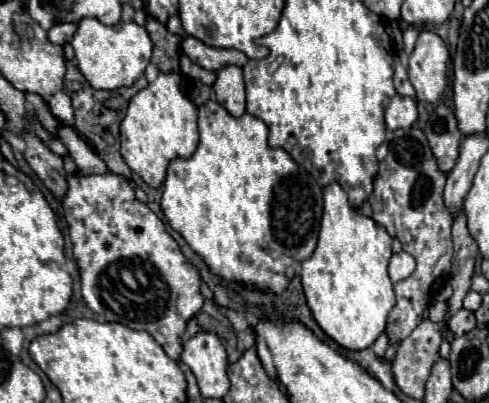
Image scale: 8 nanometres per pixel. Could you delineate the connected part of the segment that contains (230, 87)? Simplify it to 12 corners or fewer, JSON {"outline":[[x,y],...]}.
{"outline":[[242,68],[218,70],[216,100],[232,116],[246,112]]}

